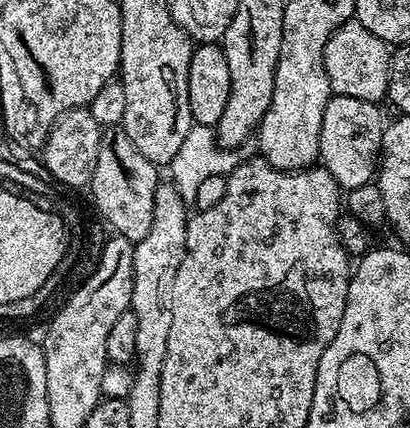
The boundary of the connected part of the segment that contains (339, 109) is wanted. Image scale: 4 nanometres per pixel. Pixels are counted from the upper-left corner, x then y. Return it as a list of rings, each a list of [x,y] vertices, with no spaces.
[[[331,94],[324,109],[318,157],[321,166],[326,167],[328,173],[332,173],[332,177],[336,177],[339,187],[343,189],[371,182],[379,170],[384,118],[382,119],[378,109],[378,103],[335,94]]]

